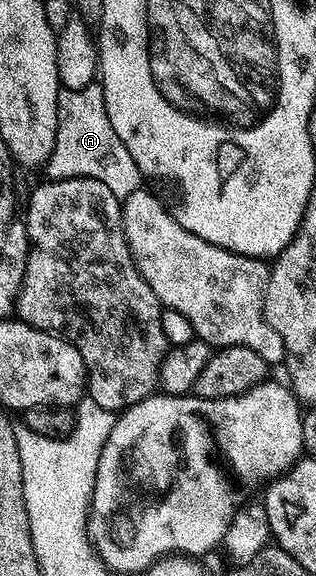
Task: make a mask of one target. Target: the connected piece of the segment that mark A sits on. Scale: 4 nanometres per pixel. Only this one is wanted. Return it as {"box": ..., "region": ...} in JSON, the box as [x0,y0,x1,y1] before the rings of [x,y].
{"box":[44,82,144,201],"region":[[[101,82],[89,83],[84,89],[59,90],[56,145],[44,165],[44,171],[50,179],[104,181],[120,201],[143,186],[144,180],[136,161],[132,161],[132,153],[128,153],[116,129],[112,129],[112,121],[108,121]]]}

